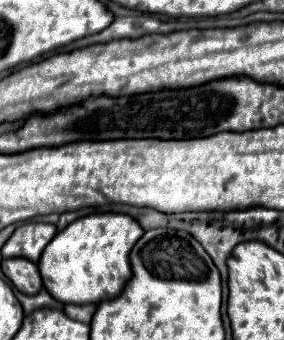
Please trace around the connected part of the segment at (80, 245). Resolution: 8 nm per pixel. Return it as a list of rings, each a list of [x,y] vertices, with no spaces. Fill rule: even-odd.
[[[89,214],[71,222],[61,230],[51,244],[43,250],[39,260],[39,272],[47,292],[63,304],[89,304],[103,302],[119,296],[123,284],[131,278],[129,252],[143,236],[141,224],[127,214]]]

